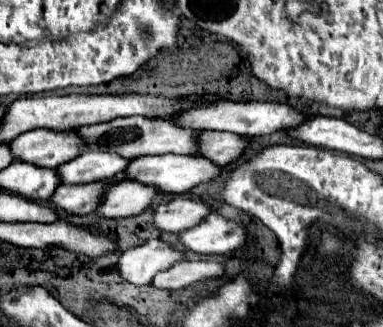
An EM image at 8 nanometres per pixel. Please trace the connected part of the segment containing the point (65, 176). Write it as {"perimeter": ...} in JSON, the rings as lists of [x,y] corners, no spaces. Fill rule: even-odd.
{"perimeter":[[[83,151],[81,157],[57,167],[57,177],[63,185],[87,185],[89,181],[111,179],[115,173],[127,167],[127,159],[103,151]]]}

